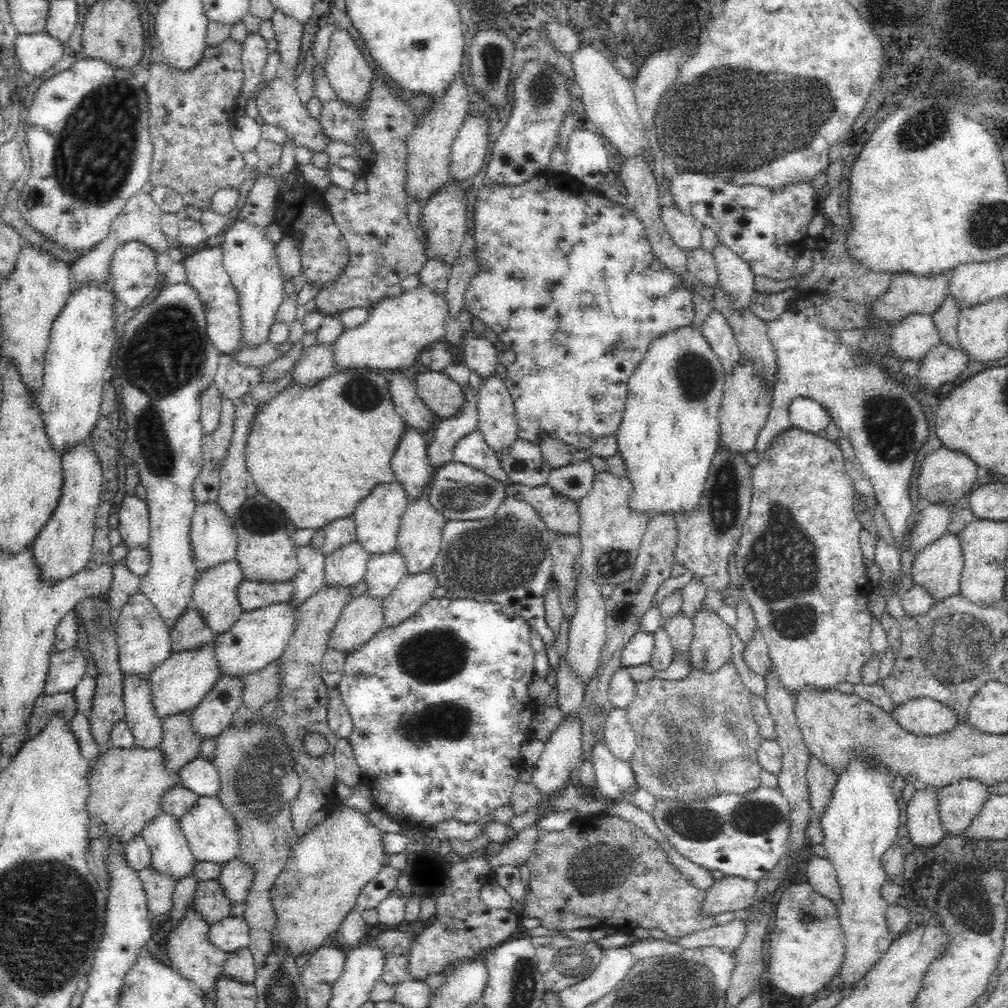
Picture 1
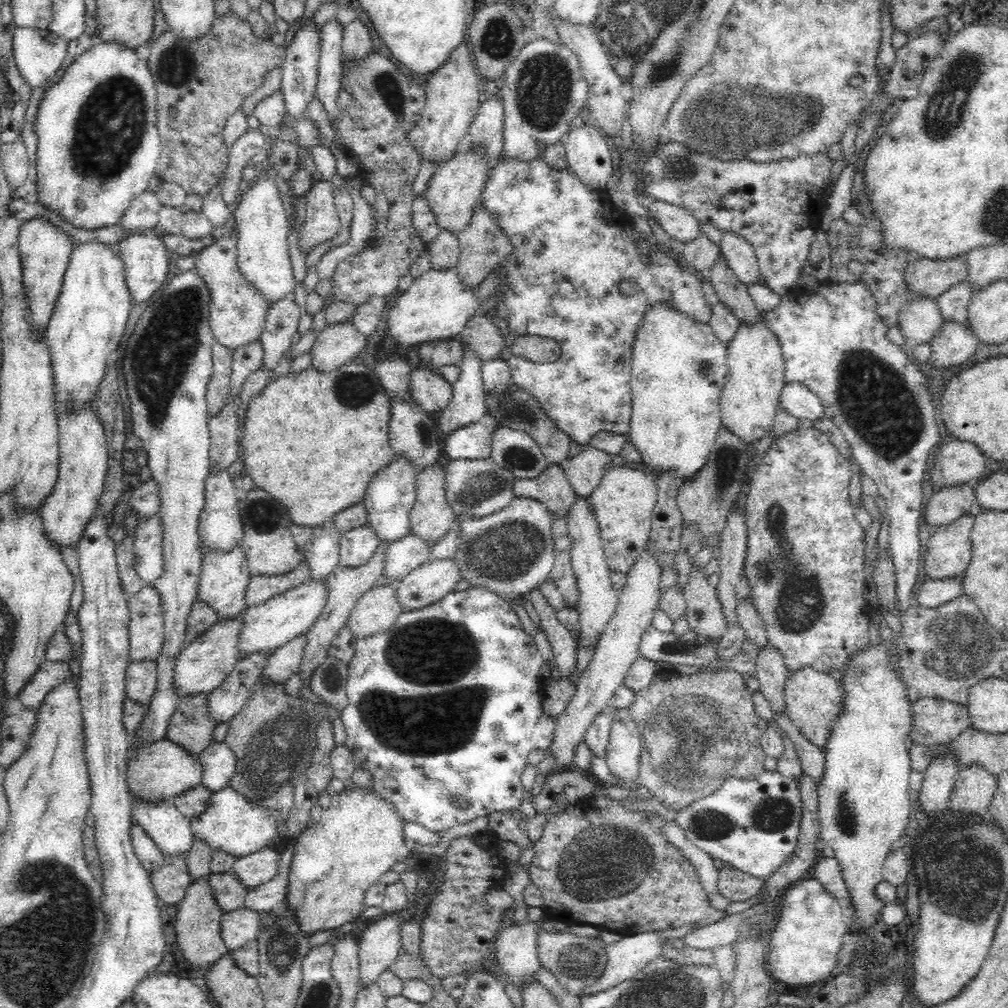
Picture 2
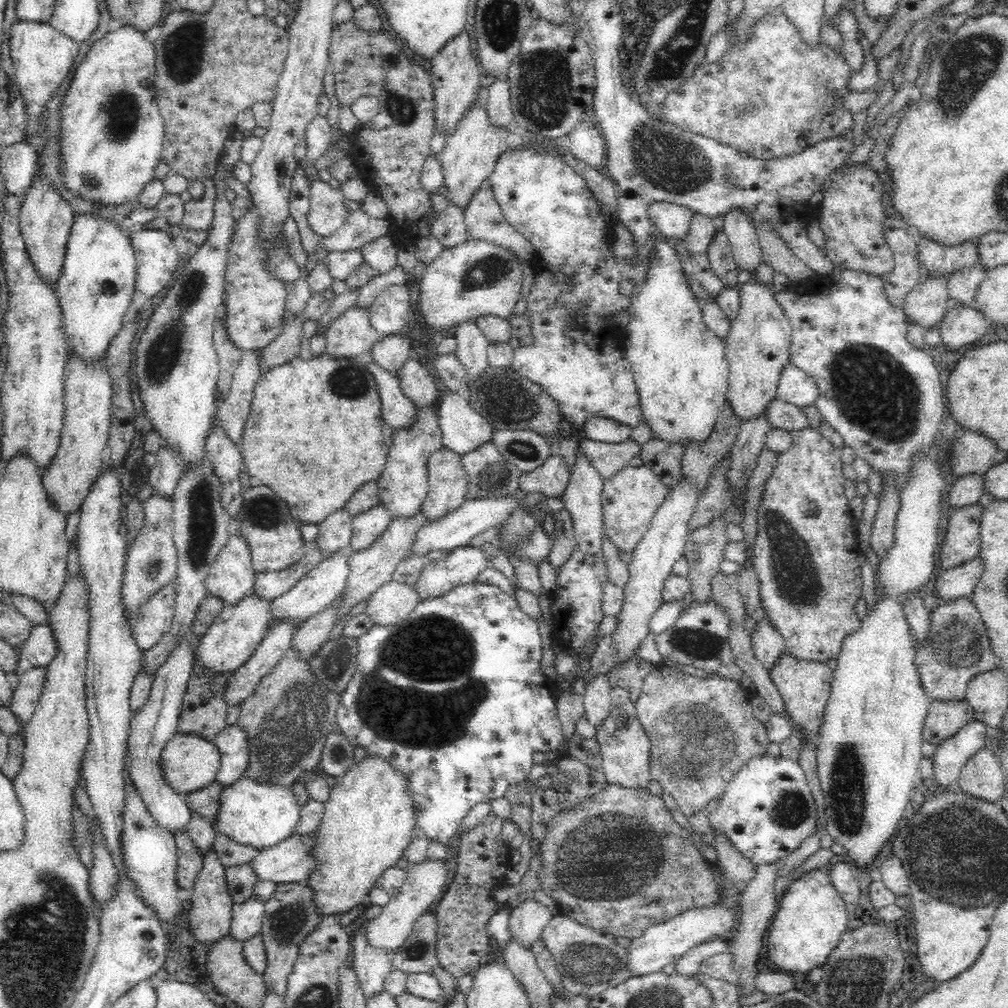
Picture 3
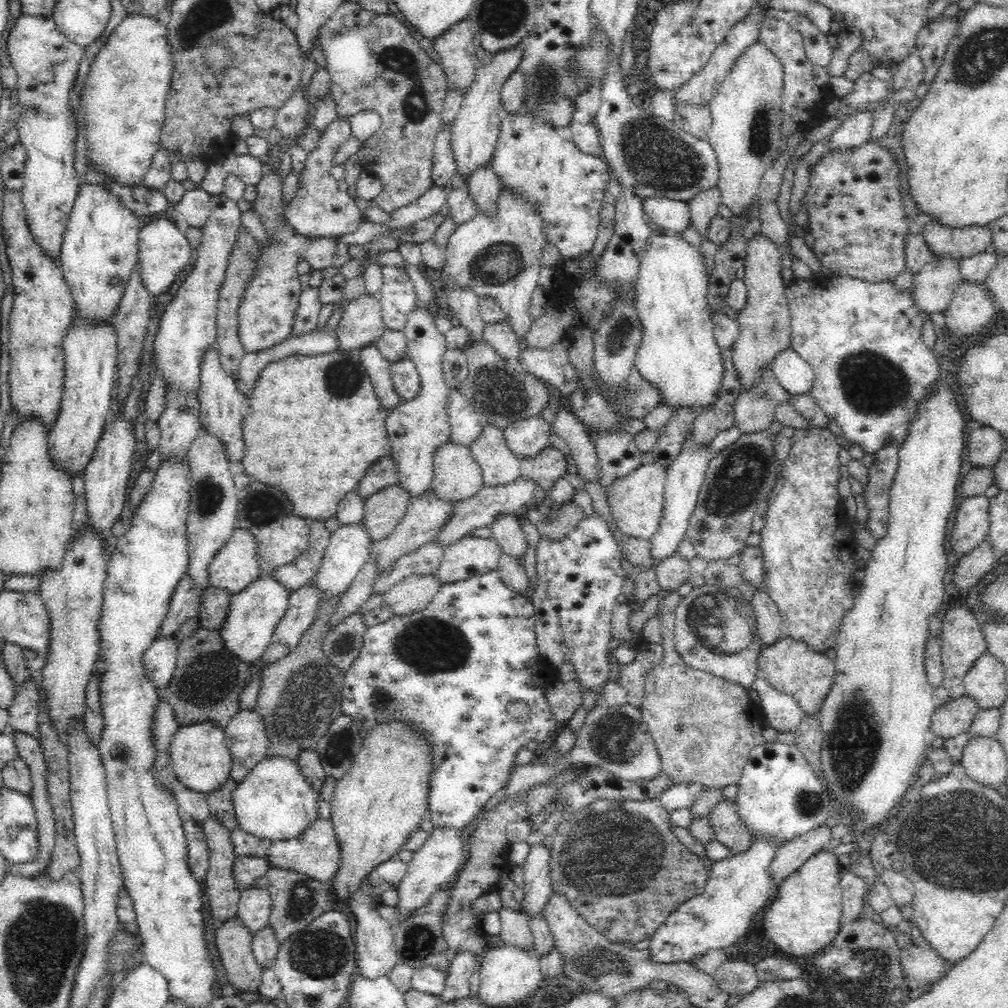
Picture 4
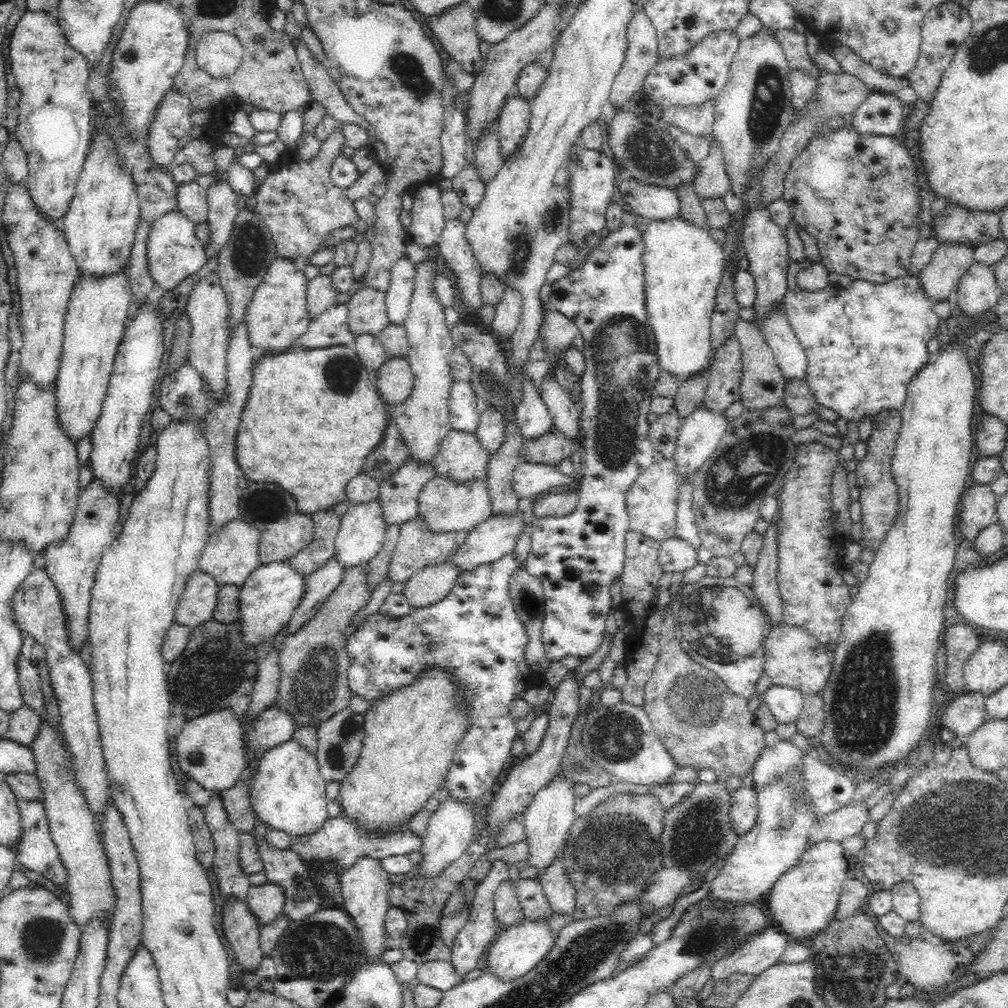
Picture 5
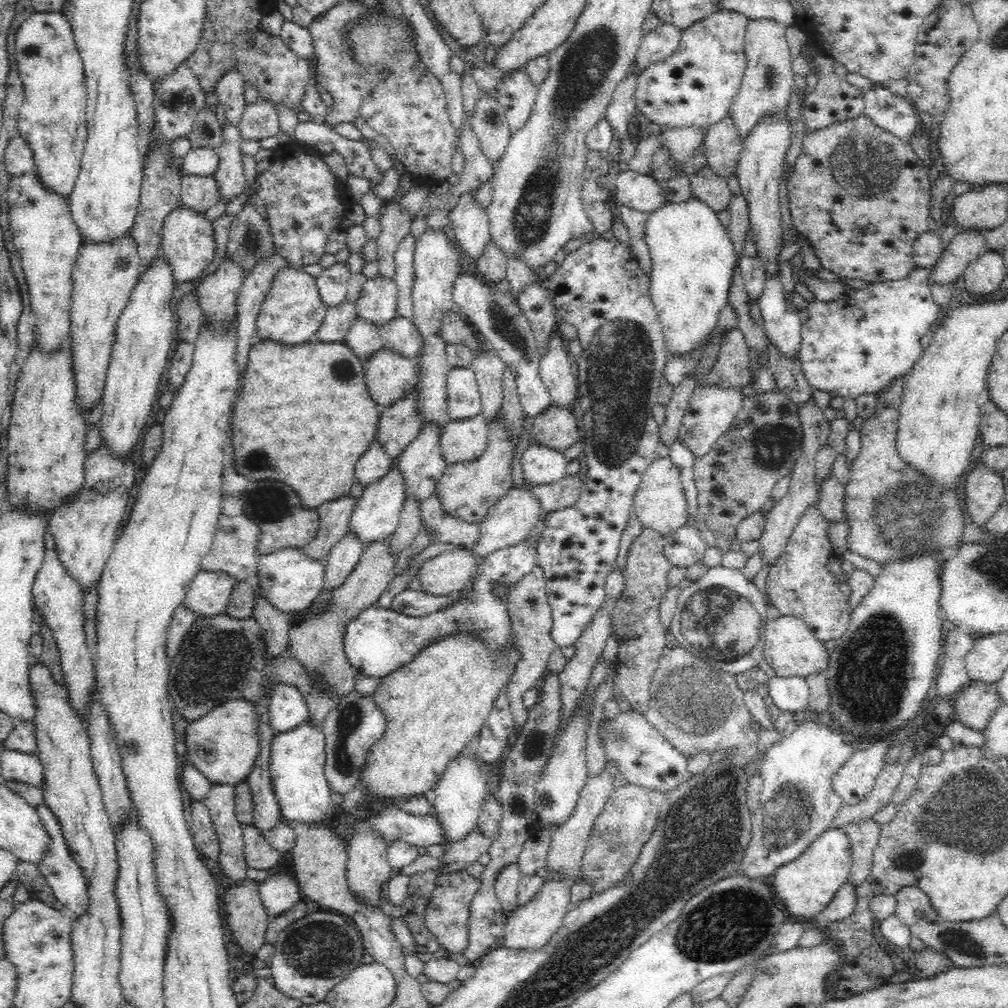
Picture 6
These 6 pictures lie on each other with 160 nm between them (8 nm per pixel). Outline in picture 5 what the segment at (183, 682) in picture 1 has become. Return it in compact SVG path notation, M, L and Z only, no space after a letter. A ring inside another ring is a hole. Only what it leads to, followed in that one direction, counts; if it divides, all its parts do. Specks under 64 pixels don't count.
M276 560L268 564L260 562L239 590L238 621L243 628L243 641L258 647L260 642L275 636L276 632L289 622L306 590L306 574L300 574L292 568L289 560Z

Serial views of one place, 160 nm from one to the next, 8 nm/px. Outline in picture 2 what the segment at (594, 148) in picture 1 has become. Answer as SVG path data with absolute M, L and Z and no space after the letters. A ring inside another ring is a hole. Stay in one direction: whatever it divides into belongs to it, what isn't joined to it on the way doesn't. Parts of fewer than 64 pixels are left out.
M594 124L576 126L564 136L569 167L590 189L604 189L612 174L612 158L607 135Z

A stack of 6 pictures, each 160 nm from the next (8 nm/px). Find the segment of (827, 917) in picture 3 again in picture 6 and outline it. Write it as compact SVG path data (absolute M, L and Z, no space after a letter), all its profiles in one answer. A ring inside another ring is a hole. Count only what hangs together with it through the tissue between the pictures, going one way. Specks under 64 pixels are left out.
M830 827L816 840L809 844L800 856L796 856L792 862L780 864L773 872L770 879L774 893L781 902L782 907L788 912L788 916L813 922L819 917L820 910L830 904L836 892L848 883L853 858L851 853L851 840L845 829Z

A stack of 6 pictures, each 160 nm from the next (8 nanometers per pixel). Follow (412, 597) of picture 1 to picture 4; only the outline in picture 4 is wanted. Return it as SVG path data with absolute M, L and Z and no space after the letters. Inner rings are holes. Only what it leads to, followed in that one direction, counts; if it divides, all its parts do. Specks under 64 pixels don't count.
M468 535L446 547L434 573L443 584L466 580L469 576L481 575L497 568L502 553L493 536L481 538Z

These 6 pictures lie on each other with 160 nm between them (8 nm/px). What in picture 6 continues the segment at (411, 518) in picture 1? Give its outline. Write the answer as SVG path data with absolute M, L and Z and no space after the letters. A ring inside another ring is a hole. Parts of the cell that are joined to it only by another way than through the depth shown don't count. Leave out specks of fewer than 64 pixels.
M482 412L476 416L450 419L441 430L440 450L447 464L476 460L488 444L488 424Z

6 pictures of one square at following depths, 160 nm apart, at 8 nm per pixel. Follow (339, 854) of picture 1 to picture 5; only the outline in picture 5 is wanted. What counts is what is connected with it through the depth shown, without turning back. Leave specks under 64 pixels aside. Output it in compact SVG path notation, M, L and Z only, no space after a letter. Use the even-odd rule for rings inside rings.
M430 666L420 672L408 686L392 688L380 698L372 700L365 712L365 737L361 756L352 772L340 782L339 800L343 812L367 830L386 832L407 825L415 813L425 808L430 796L441 792L458 744L467 733L472 707L451 672L437 666Z

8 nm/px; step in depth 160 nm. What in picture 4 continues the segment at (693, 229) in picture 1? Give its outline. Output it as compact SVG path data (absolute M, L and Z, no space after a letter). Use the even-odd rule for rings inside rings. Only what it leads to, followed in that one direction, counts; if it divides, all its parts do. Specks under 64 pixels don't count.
M648 196L642 199L642 210L646 219L657 224L660 230L681 233L690 226L689 206L684 200Z

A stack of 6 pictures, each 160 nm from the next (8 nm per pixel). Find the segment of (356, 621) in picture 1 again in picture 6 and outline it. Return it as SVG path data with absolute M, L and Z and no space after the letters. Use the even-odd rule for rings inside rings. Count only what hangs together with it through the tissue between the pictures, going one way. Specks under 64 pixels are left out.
M466 548L446 550L422 563L416 577L422 582L423 591L442 596L460 590L470 581L478 562L478 557Z

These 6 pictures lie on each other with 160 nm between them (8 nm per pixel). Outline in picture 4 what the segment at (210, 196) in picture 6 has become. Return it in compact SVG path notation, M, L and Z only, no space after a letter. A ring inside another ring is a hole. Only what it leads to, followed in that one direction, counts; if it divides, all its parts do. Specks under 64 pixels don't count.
M201 186L193 190L184 192L180 202L175 205L175 208L183 216L188 226L202 228L210 216L210 196L208 190L204 190Z

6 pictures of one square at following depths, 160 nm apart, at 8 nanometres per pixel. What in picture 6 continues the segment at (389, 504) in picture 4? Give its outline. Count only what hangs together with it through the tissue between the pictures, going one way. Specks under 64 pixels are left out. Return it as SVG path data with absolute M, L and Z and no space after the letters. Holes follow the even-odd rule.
M423 422L418 436L399 454L399 469L405 478L405 496L426 500L436 490L447 462L440 450L442 426Z

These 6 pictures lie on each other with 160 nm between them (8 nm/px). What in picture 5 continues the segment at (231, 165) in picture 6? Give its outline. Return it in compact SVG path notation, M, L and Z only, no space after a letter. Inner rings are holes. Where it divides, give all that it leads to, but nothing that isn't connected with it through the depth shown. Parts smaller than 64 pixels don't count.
M226 178L216 180L207 188L207 201L209 204L209 213L207 216L210 224L211 240L206 245L207 256L212 258L214 251L220 251L222 246L228 242L228 236L232 232L234 220L239 212L238 201L240 197Z

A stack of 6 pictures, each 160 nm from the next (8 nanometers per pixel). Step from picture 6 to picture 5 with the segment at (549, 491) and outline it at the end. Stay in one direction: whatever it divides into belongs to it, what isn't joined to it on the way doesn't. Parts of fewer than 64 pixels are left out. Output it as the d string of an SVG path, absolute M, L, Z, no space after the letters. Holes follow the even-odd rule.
M576 489L566 492L542 492L533 497L532 508L536 516L566 516L579 501Z

